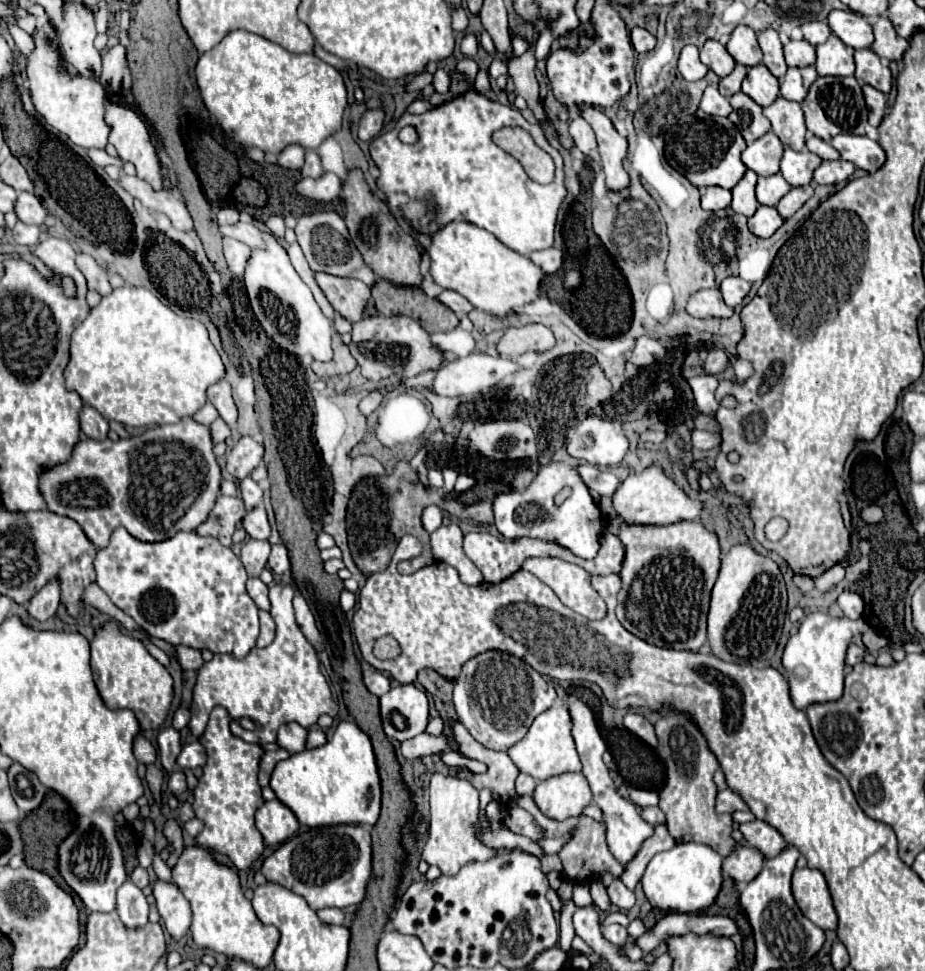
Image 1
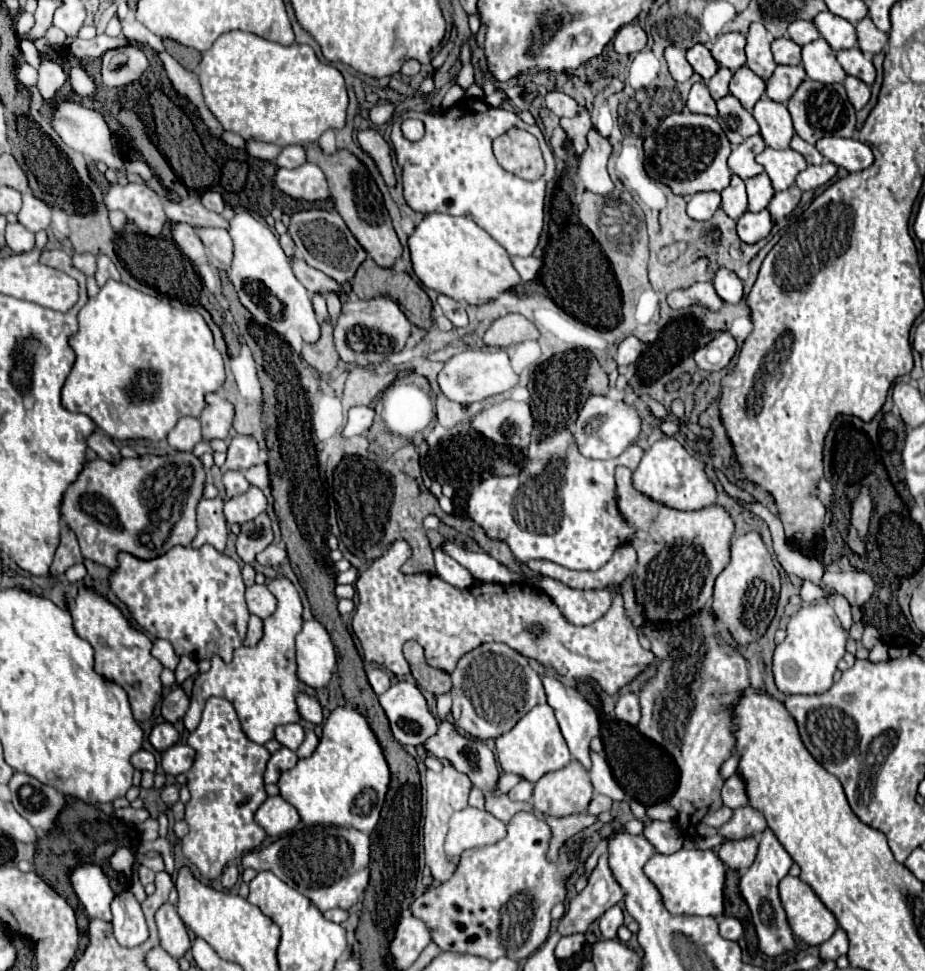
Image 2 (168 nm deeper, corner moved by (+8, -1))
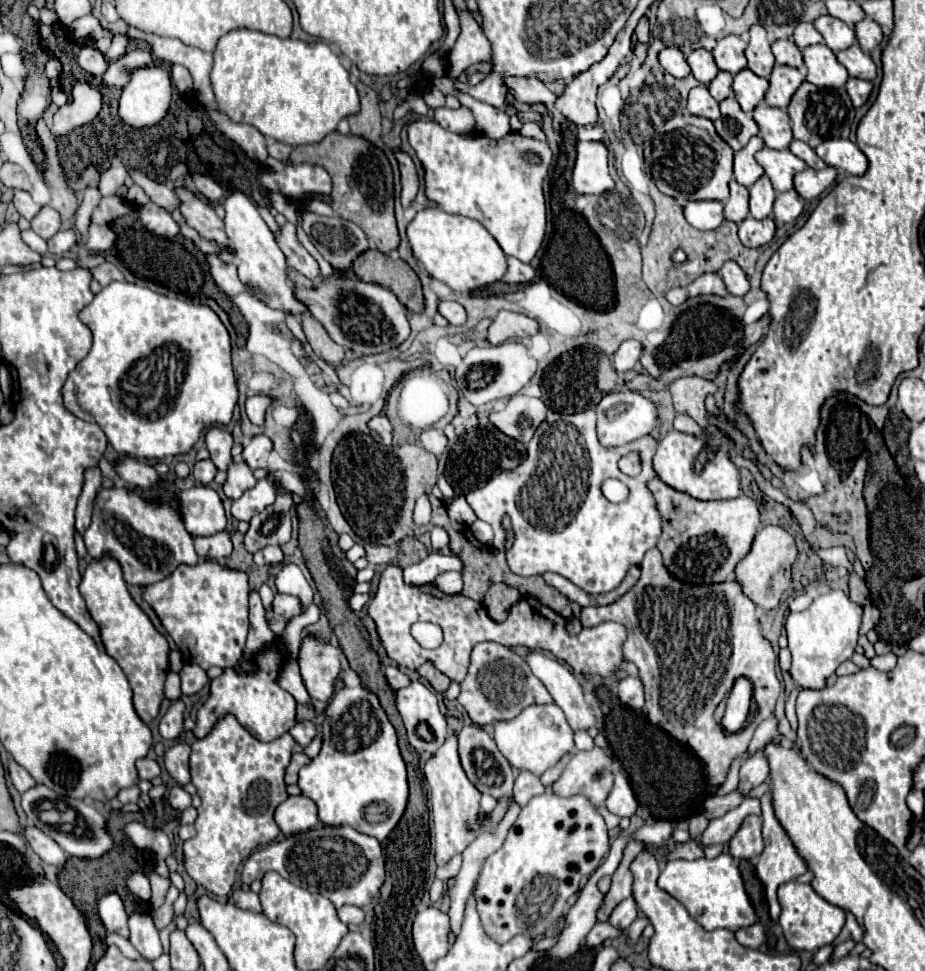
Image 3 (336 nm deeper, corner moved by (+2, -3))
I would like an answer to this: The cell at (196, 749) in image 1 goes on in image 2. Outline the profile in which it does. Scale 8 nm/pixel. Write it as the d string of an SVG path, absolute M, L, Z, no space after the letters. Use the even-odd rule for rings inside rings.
M176 743L162 753L162 769L168 775L176 777L180 773L186 773L192 767L192 763L194 763L194 749L188 745Z

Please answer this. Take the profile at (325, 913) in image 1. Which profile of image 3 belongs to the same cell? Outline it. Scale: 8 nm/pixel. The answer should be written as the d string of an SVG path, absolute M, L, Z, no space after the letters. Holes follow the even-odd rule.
M346 905L346 907L338 909L338 919L346 925L360 925L364 921L364 911L358 909L358 907Z

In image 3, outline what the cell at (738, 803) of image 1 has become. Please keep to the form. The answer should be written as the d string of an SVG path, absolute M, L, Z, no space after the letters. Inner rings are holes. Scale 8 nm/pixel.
M758 751L754 757L750 757L742 763L738 791L746 797L754 787L764 783L766 779L768 779L768 761L764 759L762 751Z

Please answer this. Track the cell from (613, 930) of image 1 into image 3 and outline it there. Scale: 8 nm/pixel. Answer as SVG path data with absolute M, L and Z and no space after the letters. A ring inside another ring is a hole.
M628 897L628 899L624 899L624 901L612 911L612 915L610 915L608 921L610 921L612 927L618 927L618 929L626 931L626 929L630 927L630 923L636 919L636 915L638 915L636 903L634 903L632 897Z

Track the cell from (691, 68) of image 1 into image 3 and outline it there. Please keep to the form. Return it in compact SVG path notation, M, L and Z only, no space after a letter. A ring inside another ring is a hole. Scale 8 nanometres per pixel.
M666 47L660 51L658 55L660 59L660 65L670 73L674 75L676 79L684 79L688 77L692 71L690 71L690 65L686 63L686 57L684 53L680 53L680 49L672 49L672 47Z

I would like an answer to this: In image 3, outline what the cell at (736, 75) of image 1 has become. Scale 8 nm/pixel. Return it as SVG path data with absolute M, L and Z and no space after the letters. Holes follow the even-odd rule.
M720 71L718 75L716 75L716 79L710 83L710 93L712 93L712 97L716 99L716 101L724 101L728 95L730 95L730 91L732 91L732 73L724 73L724 71Z

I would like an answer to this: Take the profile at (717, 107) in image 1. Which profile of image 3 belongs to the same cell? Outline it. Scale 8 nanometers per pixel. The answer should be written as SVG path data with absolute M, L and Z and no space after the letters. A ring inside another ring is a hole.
M698 85L688 95L688 111L698 117L706 117L710 121L716 121L720 117L718 101L708 93L706 85Z

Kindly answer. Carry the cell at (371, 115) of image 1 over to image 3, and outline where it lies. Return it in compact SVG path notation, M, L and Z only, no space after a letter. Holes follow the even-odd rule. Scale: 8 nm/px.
M394 149L394 157L398 161L400 167L400 183L402 183L402 205L404 209L412 203L412 199L416 197L418 191L418 177L416 177L416 167L412 163L412 159L408 157L408 153L404 153L402 149Z

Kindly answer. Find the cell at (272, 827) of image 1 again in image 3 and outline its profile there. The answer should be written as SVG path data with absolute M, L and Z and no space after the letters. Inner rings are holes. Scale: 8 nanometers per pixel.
M302 795L288 797L284 803L280 803L276 807L274 821L284 835L308 831L310 827L314 827L318 823L316 805L312 799L302 797Z

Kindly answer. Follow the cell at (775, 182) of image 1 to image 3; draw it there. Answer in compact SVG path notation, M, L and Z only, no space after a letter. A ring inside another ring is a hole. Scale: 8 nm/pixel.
M762 175L752 187L750 187L750 215L754 219L766 219L772 215L776 191L766 175Z

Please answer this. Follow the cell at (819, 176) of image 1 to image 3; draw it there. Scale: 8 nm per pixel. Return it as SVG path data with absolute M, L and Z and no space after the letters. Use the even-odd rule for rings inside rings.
M826 167L822 171L804 169L794 177L794 189L804 199L816 199L822 191L826 191L836 181L838 171L834 167Z

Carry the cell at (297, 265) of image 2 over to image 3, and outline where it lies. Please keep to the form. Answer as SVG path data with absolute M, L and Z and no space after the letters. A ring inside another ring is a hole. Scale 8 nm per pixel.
M288 221L284 227L280 227L280 233L276 235L276 241L278 241L280 249L286 255L286 263L292 269L296 269L298 273L306 275L312 281L316 281L320 277L320 267L318 267L316 259L298 241L298 237L296 237L296 225L294 223Z

